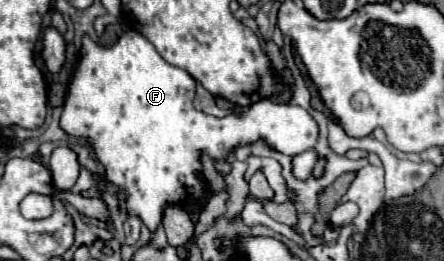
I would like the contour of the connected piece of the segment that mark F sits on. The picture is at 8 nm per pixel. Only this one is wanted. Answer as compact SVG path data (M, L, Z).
M138 32L122 34L120 40L110 48L102 48L90 38L84 38L80 54L82 58L78 62L78 68L68 88L60 126L70 136L86 138L90 142L96 158L106 168L108 180L128 192L128 198L120 202L120 210L140 216L142 222L152 232L162 220L162 212L166 204L178 204L178 202L194 204L208 194L206 184L200 180L200 168L202 168L200 154L208 154L210 158L224 160L226 154L234 150L236 144L254 144L260 138L264 138L274 150L290 156L310 150L316 144L318 126L312 120L312 116L300 106L274 104L268 98L264 98L252 104L248 112L244 114L234 112L226 118L214 118L204 112L198 112L192 104L194 90L196 90L194 78L182 68L168 64L156 52L156 48L152 48L152 44Z

